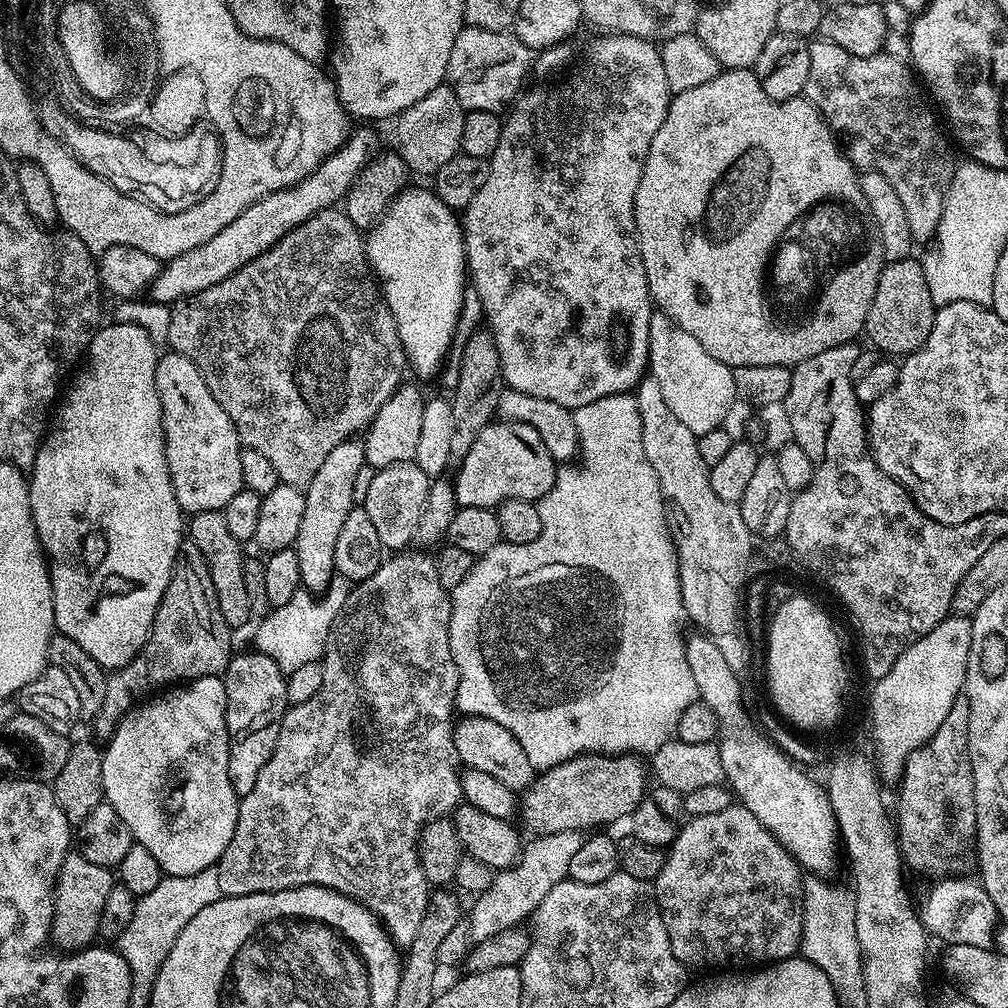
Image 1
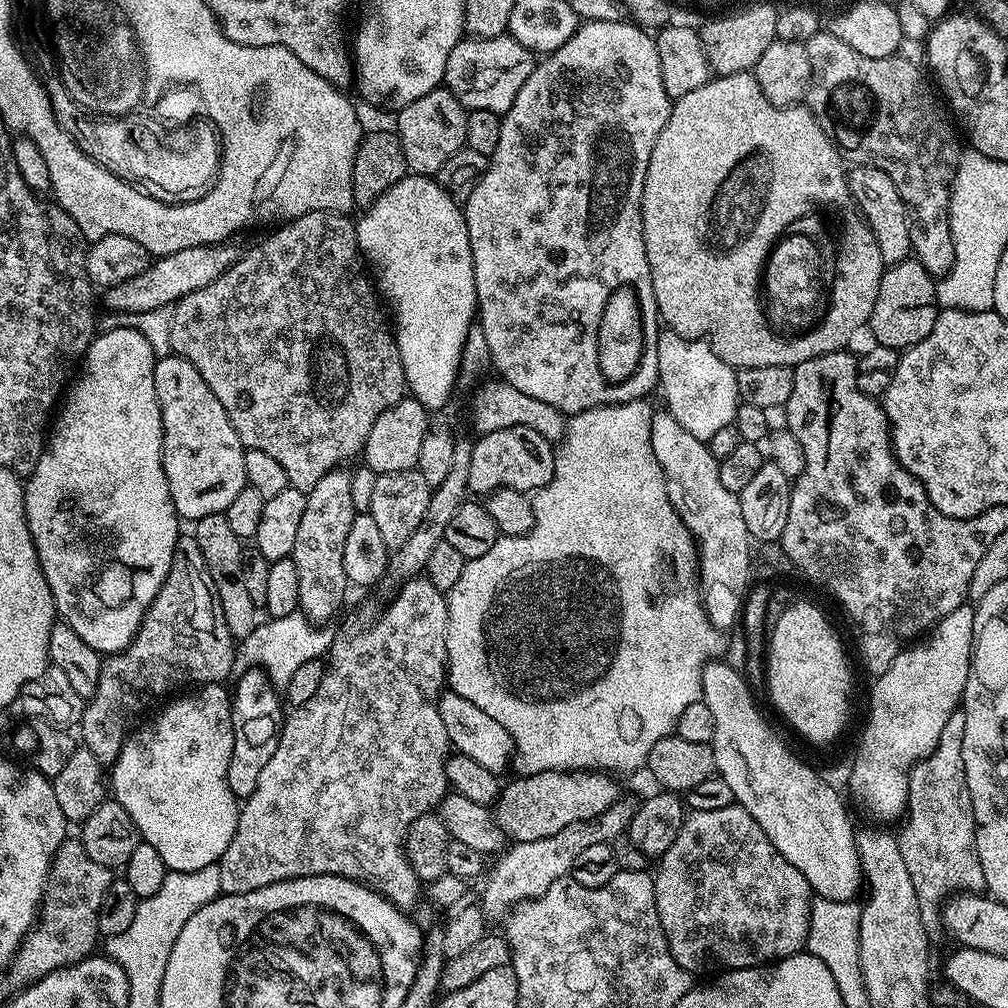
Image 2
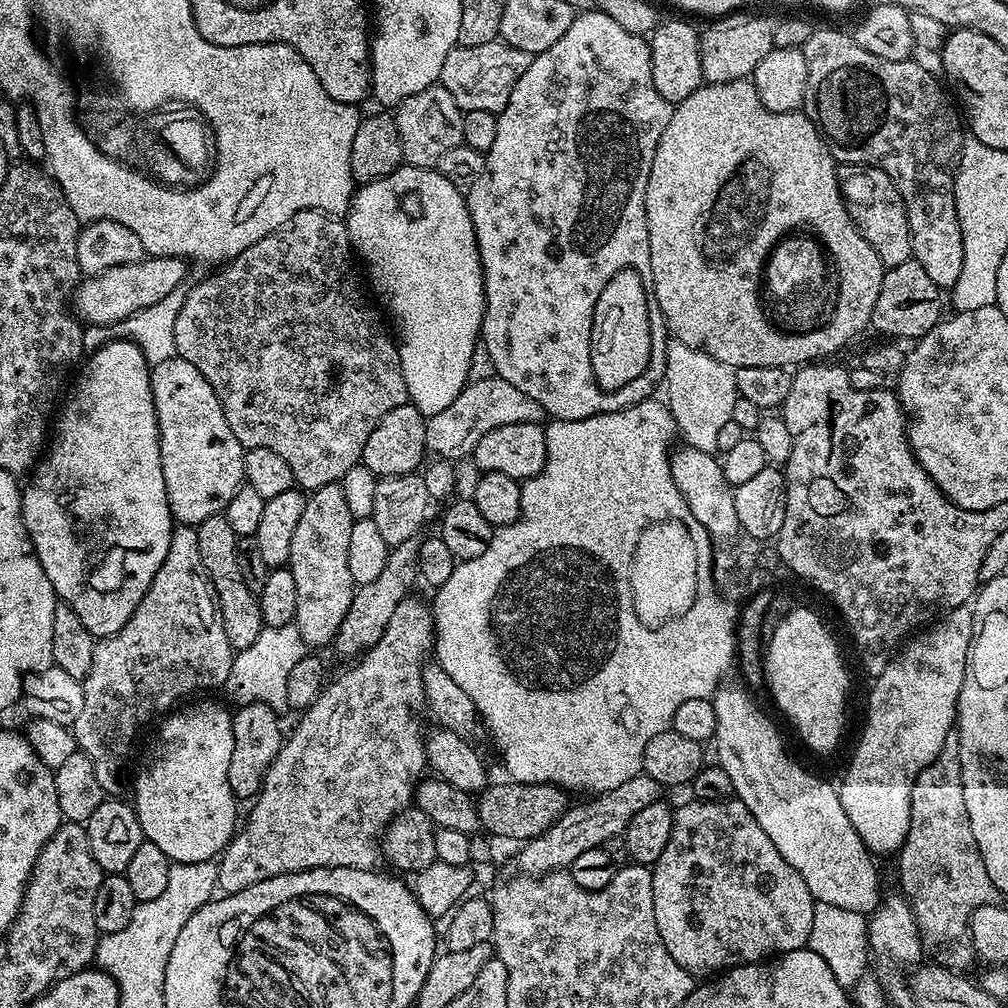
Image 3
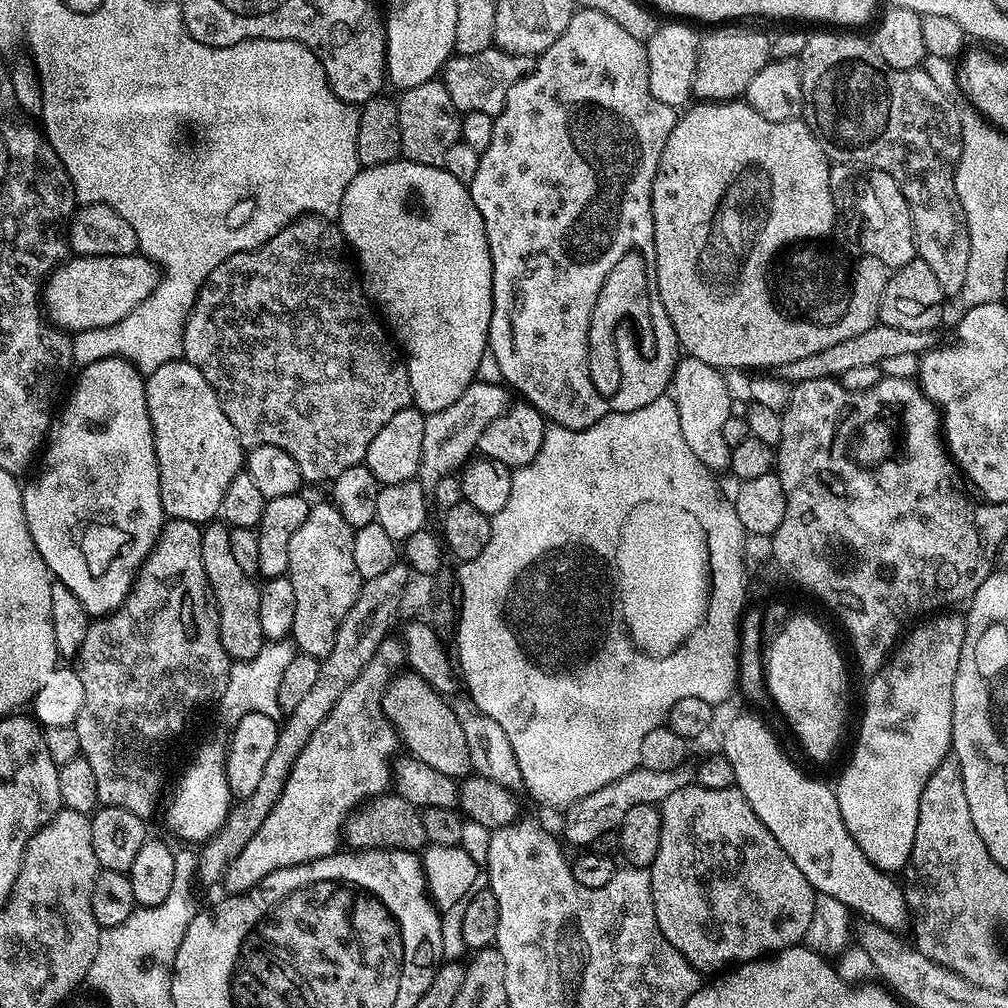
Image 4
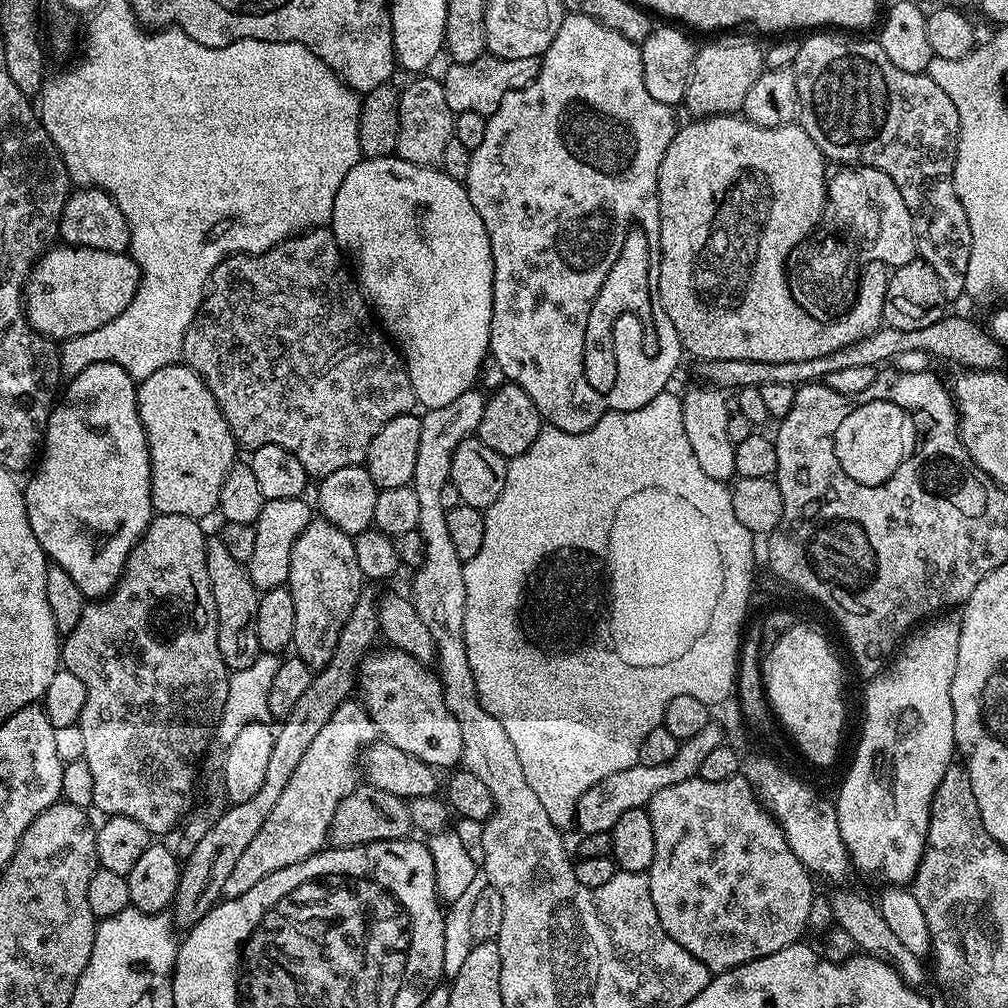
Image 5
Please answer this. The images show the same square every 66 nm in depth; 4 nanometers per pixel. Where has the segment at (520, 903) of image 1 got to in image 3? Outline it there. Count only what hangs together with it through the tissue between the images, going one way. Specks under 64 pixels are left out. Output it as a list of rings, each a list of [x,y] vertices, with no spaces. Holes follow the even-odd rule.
[[[641,772],[621,786],[602,793],[597,793],[588,802],[571,805],[565,809],[558,822],[544,832],[535,836],[532,840],[525,841],[518,854],[518,869],[525,875],[537,876],[547,872],[567,869],[575,858],[583,851],[603,847],[606,840],[612,836],[623,834],[628,828],[630,819],[638,814],[651,802],[656,802],[663,795],[663,785]]]

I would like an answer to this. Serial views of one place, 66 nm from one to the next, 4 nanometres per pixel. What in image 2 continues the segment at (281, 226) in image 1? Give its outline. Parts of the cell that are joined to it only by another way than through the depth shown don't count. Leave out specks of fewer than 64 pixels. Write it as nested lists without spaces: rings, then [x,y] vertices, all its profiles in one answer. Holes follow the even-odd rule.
[[[232,242],[190,246],[186,250],[171,252],[169,256],[153,259],[148,268],[142,270],[142,274],[107,289],[108,304],[116,312],[156,312],[159,308],[171,309],[186,294],[194,294],[194,290],[202,290],[202,286],[210,286],[214,278],[226,274],[226,270],[230,270],[237,259],[238,251],[236,252]]]

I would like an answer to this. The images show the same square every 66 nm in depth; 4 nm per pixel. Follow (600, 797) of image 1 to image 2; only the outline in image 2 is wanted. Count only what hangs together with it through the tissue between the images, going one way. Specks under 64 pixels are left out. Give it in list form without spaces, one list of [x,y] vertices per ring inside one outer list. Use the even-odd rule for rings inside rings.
[[[581,770],[579,772],[539,772],[538,774],[520,774],[517,775],[517,780],[512,780],[503,785],[500,789],[500,797],[496,799],[495,805],[492,808],[492,817],[496,820],[498,826],[500,827],[500,833],[506,837],[509,841],[515,843],[524,842],[535,842],[538,839],[549,838],[550,835],[557,834],[560,830],[566,828],[566,826],[571,826],[574,823],[584,823],[587,820],[594,819],[601,811],[610,807],[617,800],[621,799],[622,792],[620,788],[616,785],[617,777],[612,774],[597,774],[592,770]]]

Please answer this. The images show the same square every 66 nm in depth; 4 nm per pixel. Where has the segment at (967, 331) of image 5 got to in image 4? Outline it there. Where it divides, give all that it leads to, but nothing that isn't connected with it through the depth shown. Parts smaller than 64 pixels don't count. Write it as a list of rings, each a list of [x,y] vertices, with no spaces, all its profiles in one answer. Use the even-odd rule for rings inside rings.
[[[877,322],[870,326],[870,330],[862,330],[862,334],[854,334],[854,338],[846,338],[846,342],[834,342],[834,346],[826,346],[826,350],[818,350],[818,354],[810,354],[806,358],[794,358],[794,362],[786,362],[774,369],[774,375],[790,382],[793,386],[826,378],[831,380],[846,374],[846,370],[861,366],[878,366],[883,360],[898,358],[898,354],[910,354],[916,356],[937,347],[937,333],[911,332],[910,330],[898,330],[894,326],[886,326]]]

